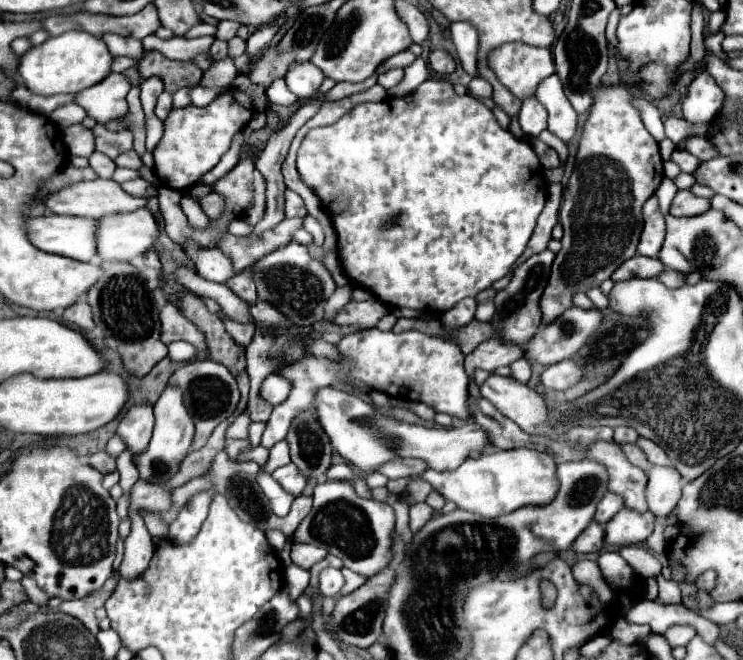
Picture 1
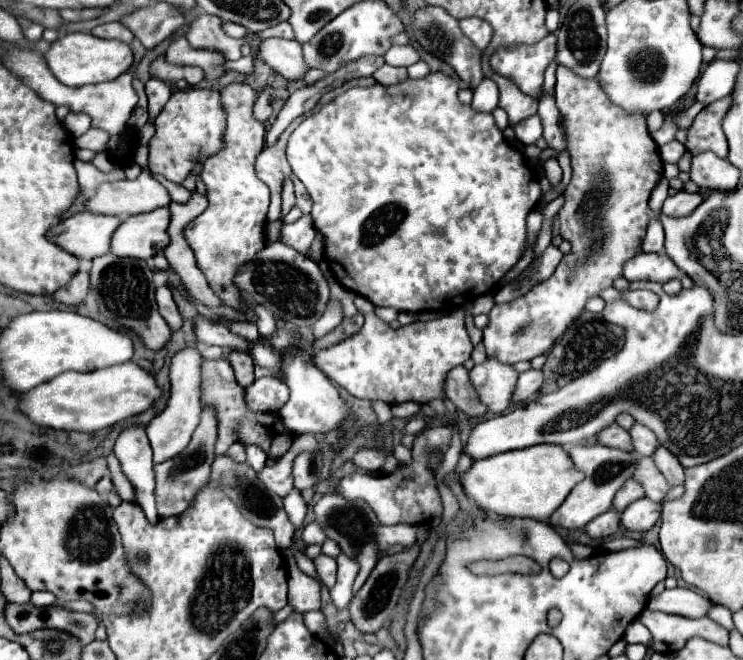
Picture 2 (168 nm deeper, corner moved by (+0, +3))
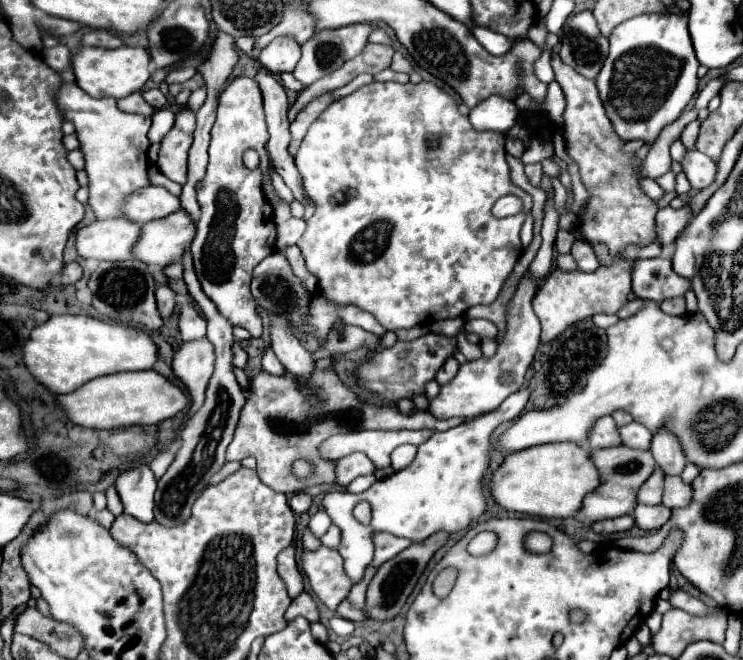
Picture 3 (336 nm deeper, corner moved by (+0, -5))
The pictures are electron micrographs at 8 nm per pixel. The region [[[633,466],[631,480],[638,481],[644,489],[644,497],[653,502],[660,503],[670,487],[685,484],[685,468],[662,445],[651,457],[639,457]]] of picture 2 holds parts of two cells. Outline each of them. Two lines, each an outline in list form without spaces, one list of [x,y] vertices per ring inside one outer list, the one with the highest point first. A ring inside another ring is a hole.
[[[659,445],[651,458],[654,459],[656,467],[665,477],[669,487],[674,488],[674,486],[685,484],[685,468],[679,463],[678,458],[664,446]]]
[[[639,457],[633,463],[633,466],[634,471],[631,480],[638,481],[638,484],[641,484],[645,498],[660,503],[665,498],[670,487],[666,483],[663,474],[656,467],[654,459],[651,457]]]

